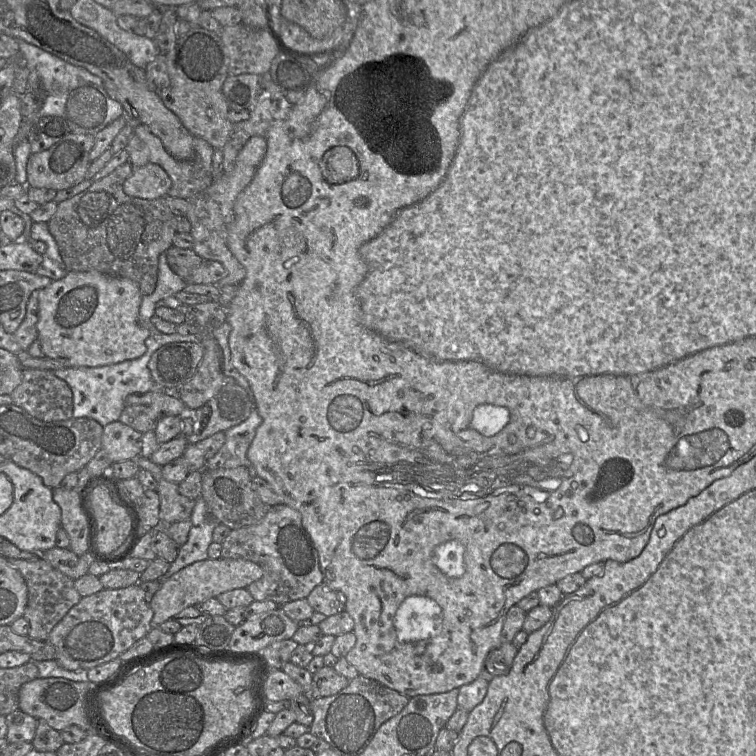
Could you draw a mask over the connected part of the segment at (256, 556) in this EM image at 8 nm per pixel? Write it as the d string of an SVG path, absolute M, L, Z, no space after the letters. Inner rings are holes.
M283 503L272 506L257 524L230 530L221 545L222 558L247 559L257 563L263 569L263 576L246 588L256 601L270 600L281 606L290 601L307 598L310 592L323 582L318 553L310 535L303 528L300 512Z

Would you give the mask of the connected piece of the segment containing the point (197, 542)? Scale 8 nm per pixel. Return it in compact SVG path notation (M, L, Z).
M204 499L195 500L194 508L190 517L191 529L186 543L179 547L176 559L170 563L167 573L157 581L163 583L170 576L182 568L201 560L208 559L208 547L213 542L212 533L217 521L208 512Z

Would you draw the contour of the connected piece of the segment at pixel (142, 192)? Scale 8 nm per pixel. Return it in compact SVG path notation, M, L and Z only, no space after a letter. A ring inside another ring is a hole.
M155 163L134 168L123 183L123 191L131 197L153 200L166 197L171 188L171 179L165 170Z

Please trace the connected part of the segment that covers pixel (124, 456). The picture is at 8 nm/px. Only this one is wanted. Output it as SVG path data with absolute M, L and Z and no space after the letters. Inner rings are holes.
M119 421L103 428L101 448L112 463L135 460L141 456L143 433Z

